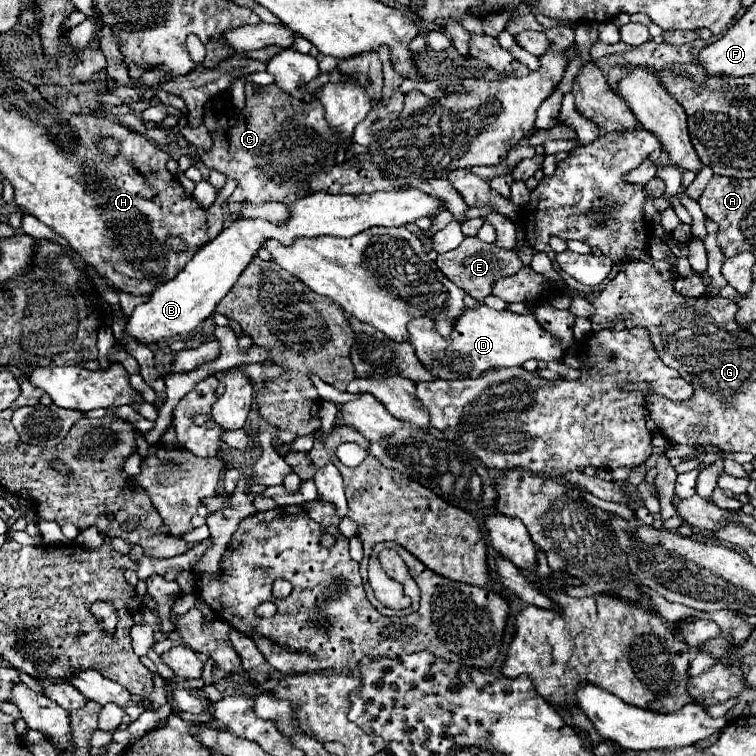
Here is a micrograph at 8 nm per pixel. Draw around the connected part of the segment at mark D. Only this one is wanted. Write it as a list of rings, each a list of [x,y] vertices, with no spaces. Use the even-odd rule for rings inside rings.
[[[485,305],[477,309],[465,309],[465,315],[457,319],[453,327],[453,339],[441,339],[437,331],[433,331],[433,323],[429,319],[415,319],[409,325],[411,345],[417,351],[417,357],[429,371],[433,371],[441,379],[465,379],[479,377],[483,371],[493,367],[515,367],[523,365],[529,359],[537,361],[559,361],[565,355],[565,347],[557,337],[547,333],[533,313],[519,315],[511,311],[495,311]]]

